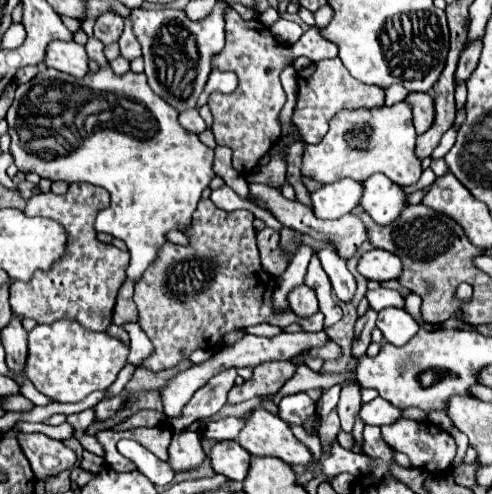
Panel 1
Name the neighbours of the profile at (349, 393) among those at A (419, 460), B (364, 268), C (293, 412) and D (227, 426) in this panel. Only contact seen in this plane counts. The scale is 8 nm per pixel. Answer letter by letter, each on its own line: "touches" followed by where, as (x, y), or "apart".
A: apart
B: apart
C: apart
D: apart

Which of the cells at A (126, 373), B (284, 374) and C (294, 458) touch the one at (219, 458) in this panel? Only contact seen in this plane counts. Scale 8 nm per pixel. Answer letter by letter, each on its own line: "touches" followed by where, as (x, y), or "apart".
A: apart
B: apart
C: touches (243, 447)

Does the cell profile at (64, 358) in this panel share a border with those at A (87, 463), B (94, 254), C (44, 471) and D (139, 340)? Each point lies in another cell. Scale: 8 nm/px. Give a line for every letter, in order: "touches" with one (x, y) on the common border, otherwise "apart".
A: apart
B: touches (73, 319)
C: apart
D: touches (127, 354)

